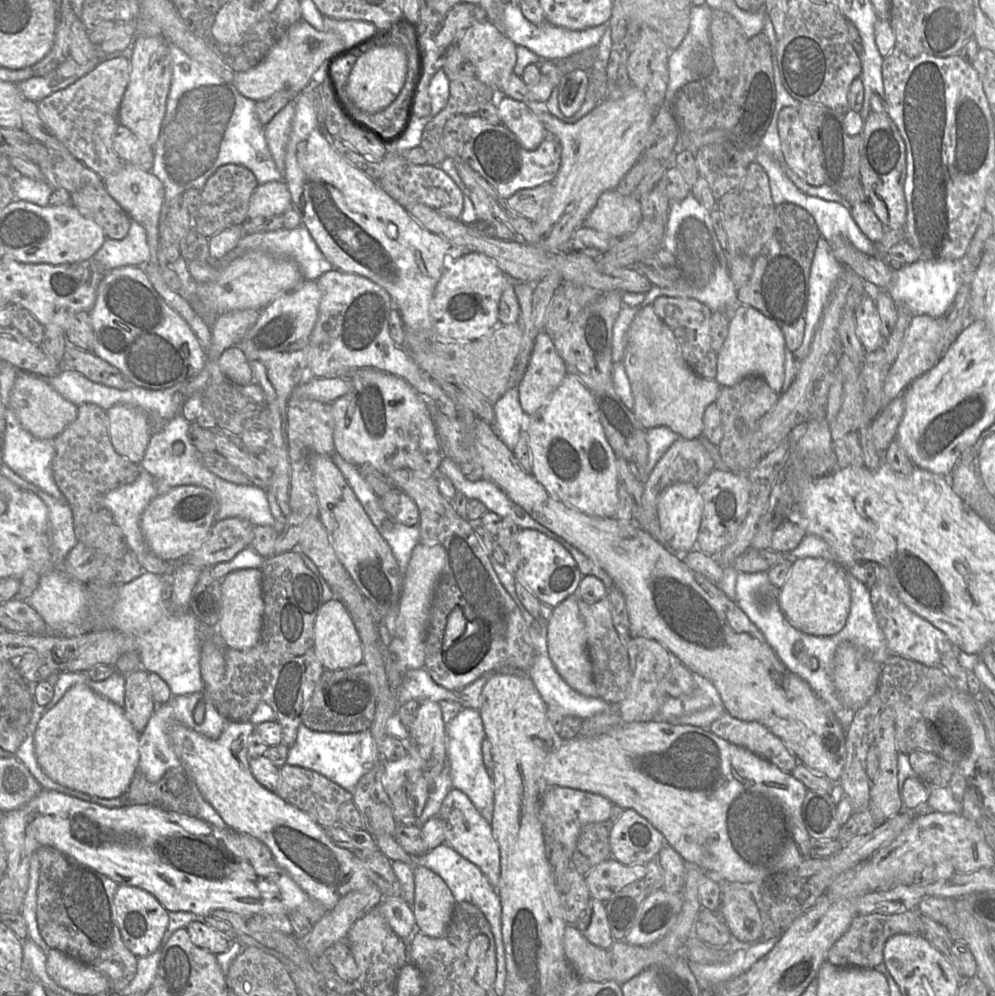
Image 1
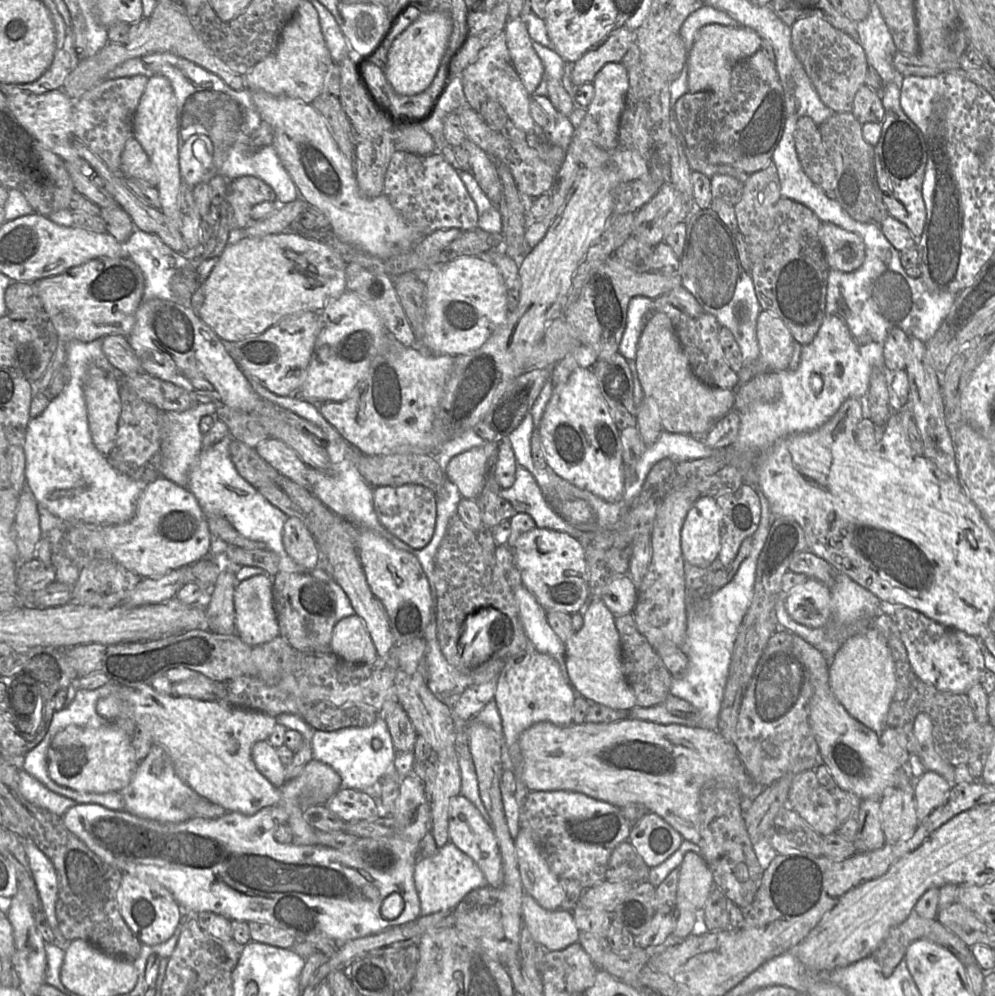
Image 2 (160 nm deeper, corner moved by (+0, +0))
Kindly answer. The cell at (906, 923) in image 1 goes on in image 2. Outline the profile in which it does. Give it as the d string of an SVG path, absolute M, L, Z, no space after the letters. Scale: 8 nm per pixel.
M913 911L902 923L890 929L884 941L871 954L871 957L879 963L884 976L888 977L893 973L896 966L904 958L909 945L914 941L921 939L929 940L949 949L964 965L976 964L970 947L966 946L961 939L944 927L937 919L926 919L920 917L915 911Z

